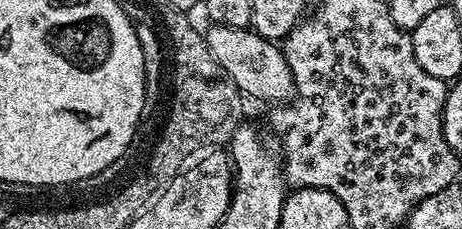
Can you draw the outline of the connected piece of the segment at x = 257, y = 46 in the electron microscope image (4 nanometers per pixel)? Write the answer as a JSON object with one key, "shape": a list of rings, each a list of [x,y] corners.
{"shape":[[[215,24],[209,28],[210,30],[205,30],[204,36],[212,59],[220,63],[220,67],[243,95],[247,98],[255,97],[258,101],[270,101],[269,103],[285,103],[294,96],[292,71],[275,42],[264,39],[253,28],[241,29]]]}

